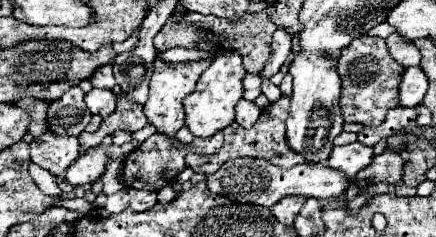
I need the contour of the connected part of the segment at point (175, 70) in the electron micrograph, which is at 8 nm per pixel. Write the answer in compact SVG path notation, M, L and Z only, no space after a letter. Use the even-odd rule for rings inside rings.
M162 59L154 61L154 73L150 81L150 95L144 105L144 115L148 117L148 123L156 127L158 133L173 137L175 133L184 127L184 97L190 95L196 87L198 77L210 67L212 59L200 59L190 63L166 63Z

